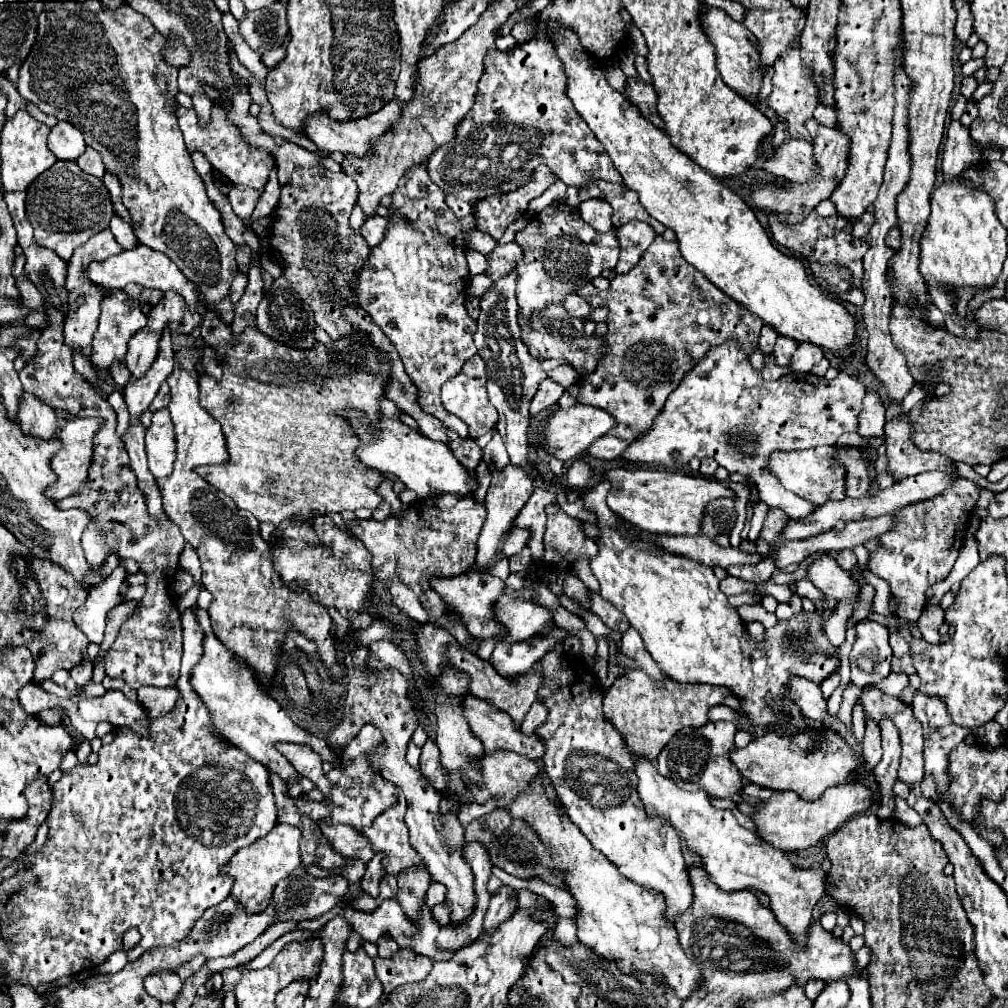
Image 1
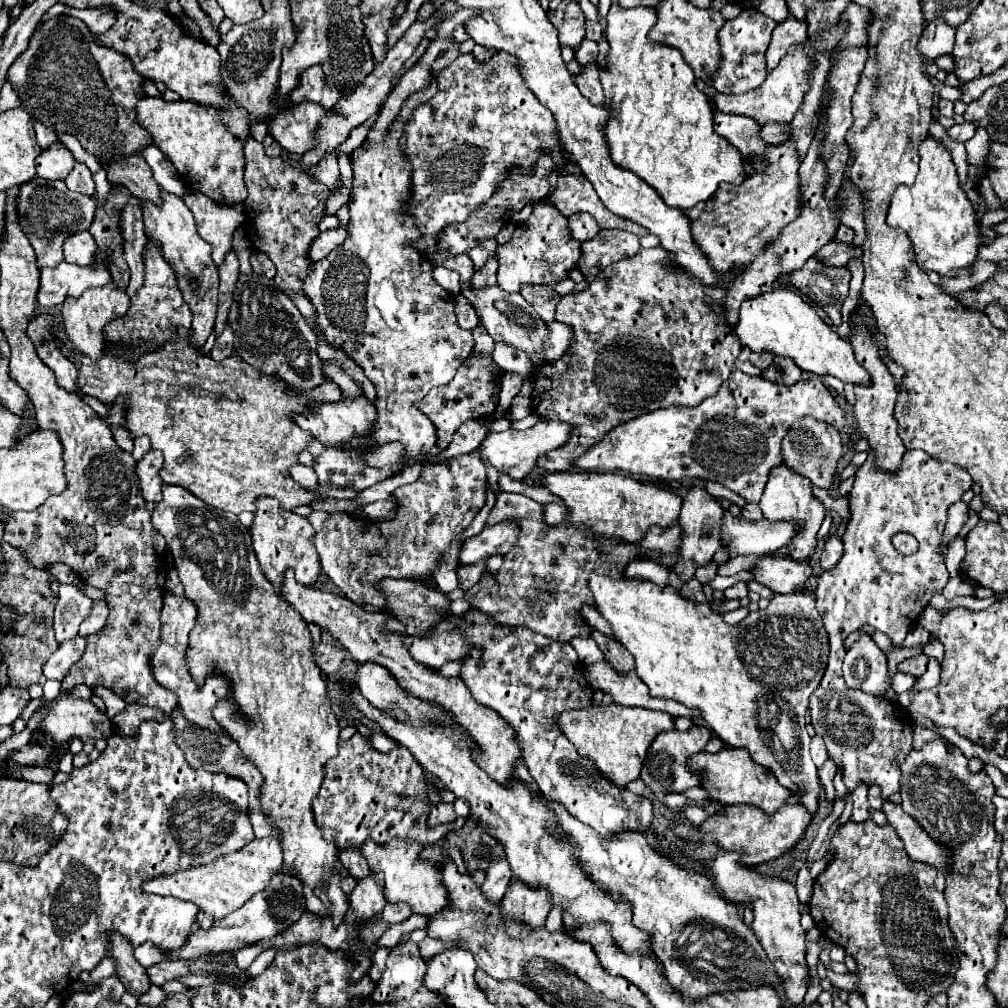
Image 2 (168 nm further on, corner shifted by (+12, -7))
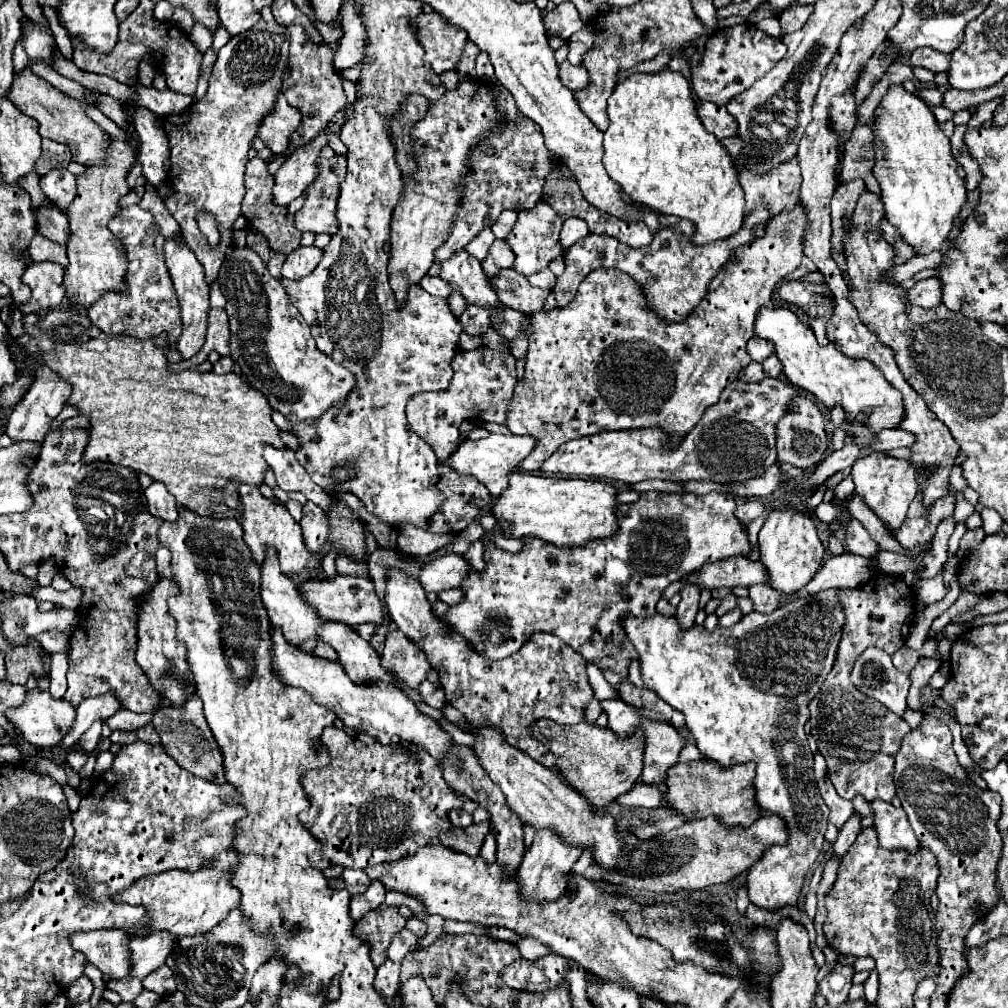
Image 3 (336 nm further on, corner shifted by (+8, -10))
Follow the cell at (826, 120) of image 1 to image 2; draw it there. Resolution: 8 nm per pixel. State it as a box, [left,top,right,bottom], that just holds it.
[761,122,791,144]

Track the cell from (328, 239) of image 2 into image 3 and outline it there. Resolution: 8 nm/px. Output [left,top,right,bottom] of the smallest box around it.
[281,247,321,279]

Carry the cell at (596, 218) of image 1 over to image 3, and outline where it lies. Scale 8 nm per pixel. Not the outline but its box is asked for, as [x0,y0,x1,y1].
[559,217,589,249]

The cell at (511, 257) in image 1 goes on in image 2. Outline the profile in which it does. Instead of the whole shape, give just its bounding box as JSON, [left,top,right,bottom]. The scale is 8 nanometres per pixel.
[469,240,497,268]

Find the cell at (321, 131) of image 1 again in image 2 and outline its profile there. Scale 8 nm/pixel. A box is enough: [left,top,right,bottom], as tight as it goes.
[269,102,335,154]

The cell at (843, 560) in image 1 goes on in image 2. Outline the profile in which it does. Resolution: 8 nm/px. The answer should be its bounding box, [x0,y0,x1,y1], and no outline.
[819,534,843,570]

